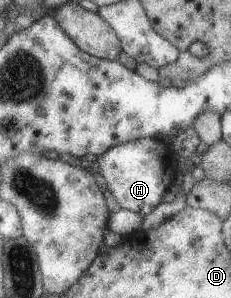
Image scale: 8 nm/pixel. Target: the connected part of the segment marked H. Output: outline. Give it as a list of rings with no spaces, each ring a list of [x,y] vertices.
[[[139,138],[128,141],[106,150],[97,156],[100,174],[106,182],[107,189],[122,209],[143,217],[160,204],[162,195],[172,185],[178,166],[176,154],[171,152],[170,145],[155,138]]]

